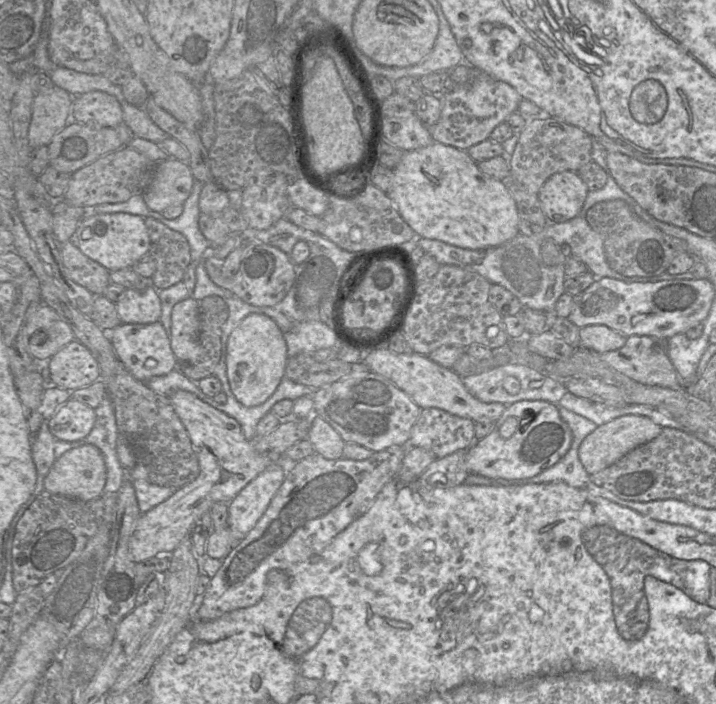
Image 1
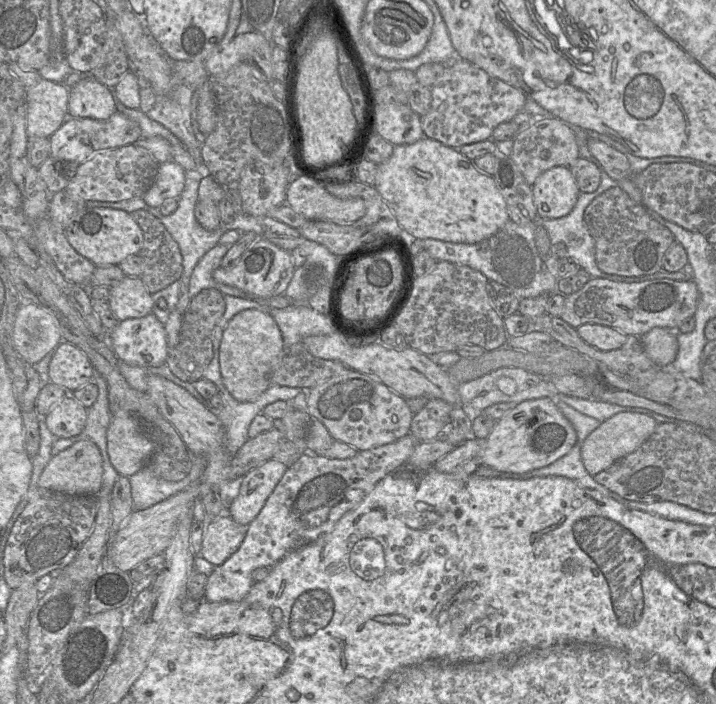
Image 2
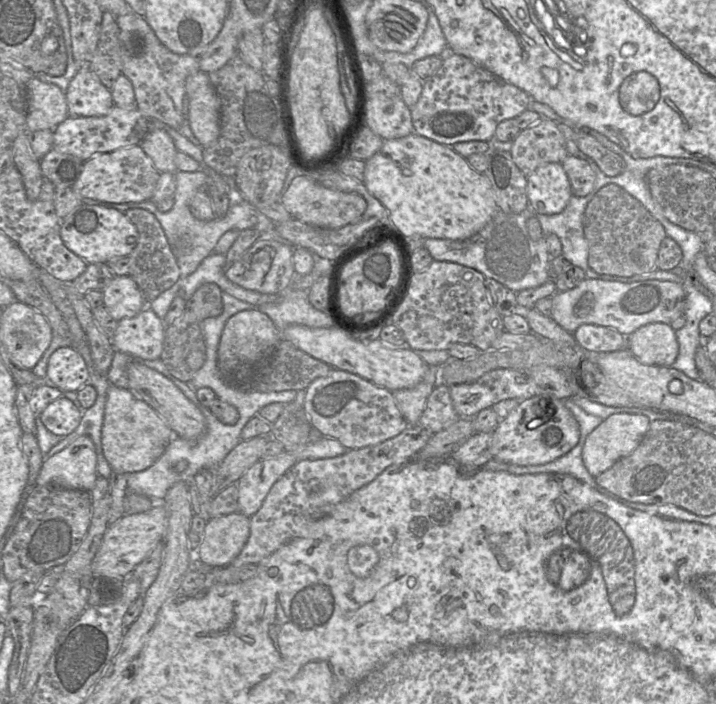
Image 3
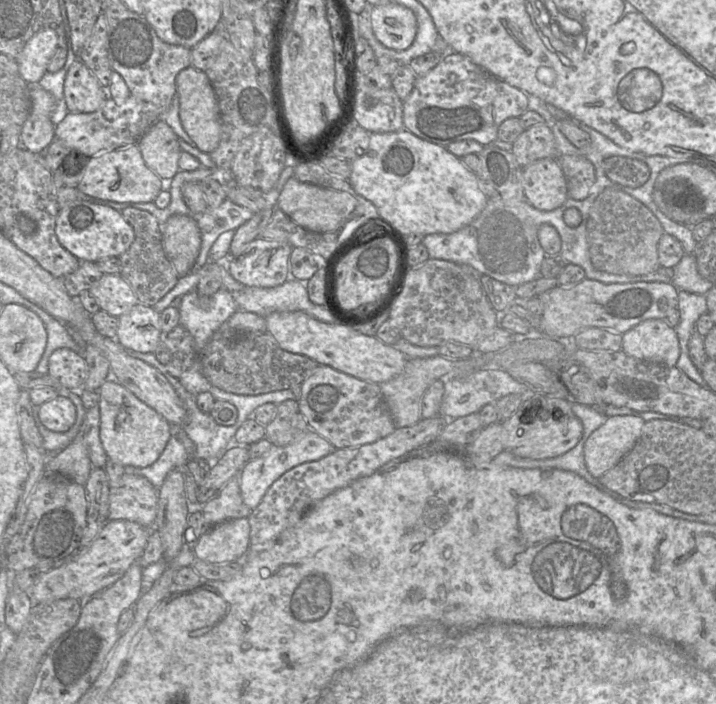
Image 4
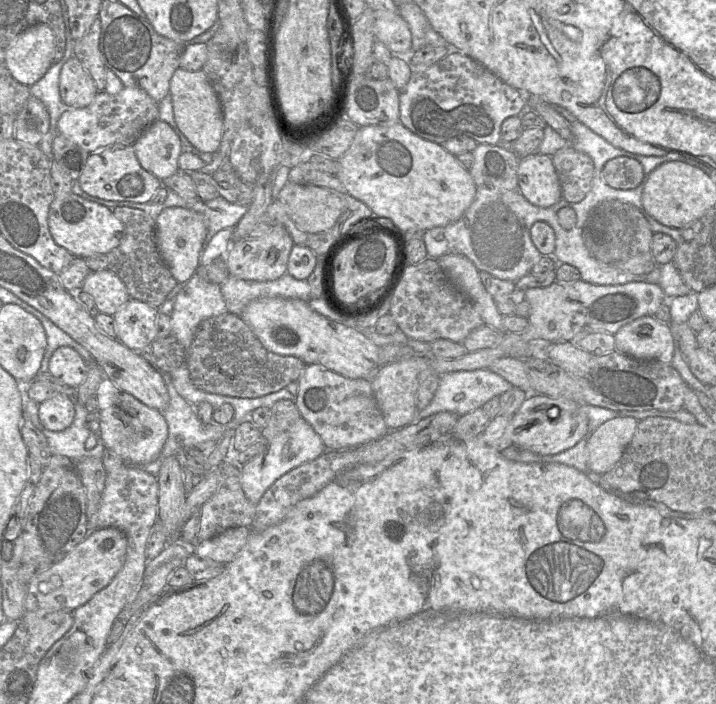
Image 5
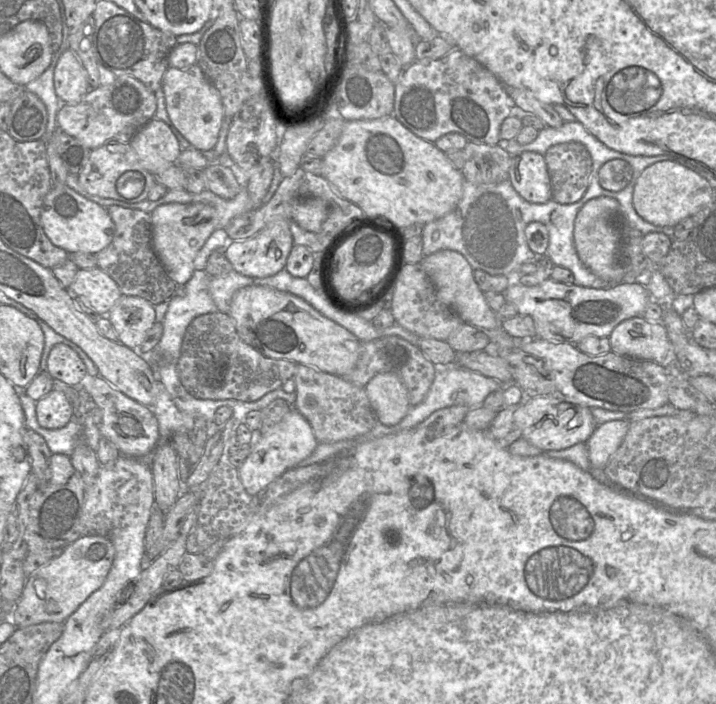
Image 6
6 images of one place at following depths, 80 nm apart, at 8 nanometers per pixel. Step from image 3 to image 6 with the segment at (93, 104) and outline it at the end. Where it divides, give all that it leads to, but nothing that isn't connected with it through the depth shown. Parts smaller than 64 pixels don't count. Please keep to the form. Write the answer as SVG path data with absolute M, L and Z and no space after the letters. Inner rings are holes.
M70 49L66 50L57 62L54 88L63 104L79 102L90 90L86 70Z

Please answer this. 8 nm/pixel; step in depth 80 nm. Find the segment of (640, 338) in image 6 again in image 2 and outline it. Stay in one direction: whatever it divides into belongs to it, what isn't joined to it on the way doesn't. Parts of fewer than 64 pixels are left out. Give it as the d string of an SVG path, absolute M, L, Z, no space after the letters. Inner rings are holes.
M654 327L641 337L646 355L658 367L670 366L678 352L676 331Z

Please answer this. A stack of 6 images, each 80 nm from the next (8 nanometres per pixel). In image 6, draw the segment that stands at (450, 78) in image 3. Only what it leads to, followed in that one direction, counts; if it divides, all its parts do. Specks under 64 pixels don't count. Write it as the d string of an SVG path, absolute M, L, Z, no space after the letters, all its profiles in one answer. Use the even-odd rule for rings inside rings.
M459 49L439 59L415 60L395 84L393 116L421 139L435 143L445 134L462 134L468 142L498 145L500 129L515 103L502 83Z

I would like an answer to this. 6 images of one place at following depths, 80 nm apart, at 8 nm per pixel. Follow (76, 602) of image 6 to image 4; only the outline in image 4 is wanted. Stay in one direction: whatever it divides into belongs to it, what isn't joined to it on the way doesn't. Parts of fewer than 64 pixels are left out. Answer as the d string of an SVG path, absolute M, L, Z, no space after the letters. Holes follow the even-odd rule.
M129 520L108 521L88 547L82 547L70 557L64 558L66 561L63 564L51 569L39 579L29 592L32 607L42 602L65 598L88 601L95 594L100 593L119 580L128 568L142 556L150 533L151 529Z

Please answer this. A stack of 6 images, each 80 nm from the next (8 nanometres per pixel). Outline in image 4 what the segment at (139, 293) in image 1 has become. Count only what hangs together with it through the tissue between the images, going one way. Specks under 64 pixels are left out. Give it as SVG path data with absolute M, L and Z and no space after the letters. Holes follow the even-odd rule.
M103 274L88 291L96 299L100 309L116 318L129 312L139 303L131 287L120 274Z

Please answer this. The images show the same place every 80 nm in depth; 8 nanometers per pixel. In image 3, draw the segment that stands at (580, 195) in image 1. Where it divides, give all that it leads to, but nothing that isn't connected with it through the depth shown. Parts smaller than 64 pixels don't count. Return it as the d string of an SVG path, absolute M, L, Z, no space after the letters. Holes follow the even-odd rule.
M561 163L540 166L526 178L529 207L537 213L554 215L566 208L573 194Z

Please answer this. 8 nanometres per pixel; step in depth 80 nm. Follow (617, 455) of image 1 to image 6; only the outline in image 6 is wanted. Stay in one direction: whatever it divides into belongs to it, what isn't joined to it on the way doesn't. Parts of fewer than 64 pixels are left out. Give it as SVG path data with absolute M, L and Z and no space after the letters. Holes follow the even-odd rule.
M612 420L597 426L586 442L589 461L593 467L605 468L610 457L624 440L630 422L629 420Z

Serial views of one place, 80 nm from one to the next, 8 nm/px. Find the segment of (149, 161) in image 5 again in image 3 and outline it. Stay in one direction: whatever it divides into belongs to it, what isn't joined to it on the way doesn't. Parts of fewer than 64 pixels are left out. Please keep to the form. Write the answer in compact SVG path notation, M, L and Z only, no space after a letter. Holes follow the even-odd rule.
M152 129L139 144L160 172L176 173L177 149L170 135L164 129Z

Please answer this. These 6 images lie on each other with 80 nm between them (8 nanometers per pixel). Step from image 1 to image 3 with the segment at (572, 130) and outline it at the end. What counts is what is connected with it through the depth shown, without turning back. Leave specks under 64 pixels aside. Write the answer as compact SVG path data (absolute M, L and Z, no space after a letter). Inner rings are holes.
M547 119L521 130L510 153L525 176L548 163L562 163L569 155L558 124Z

